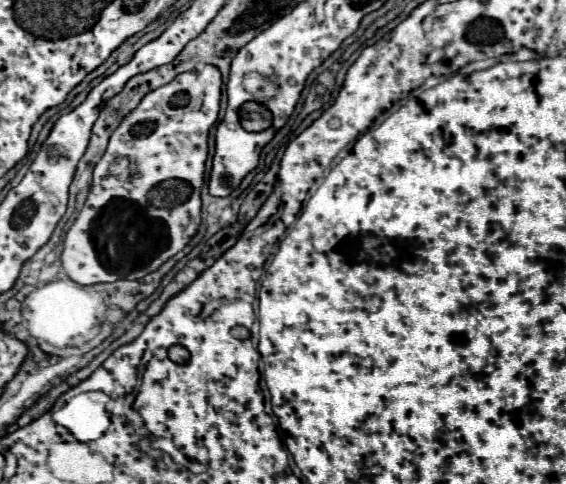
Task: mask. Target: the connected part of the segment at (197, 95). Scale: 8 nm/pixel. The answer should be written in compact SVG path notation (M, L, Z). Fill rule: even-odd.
M204 66L204 70L200 70L200 72L178 74L170 84L160 86L160 88L152 90L150 94L146 94L142 98L142 102L138 104L138 108L134 108L120 122L120 126L112 132L108 148L106 148L102 160L94 168L94 182L90 186L90 194L86 198L86 204L80 210L76 222L72 224L72 228L66 232L66 238L64 238L64 250L62 250L60 260L62 260L62 268L66 270L66 274L74 282L98 284L98 282L114 282L120 278L130 278L130 280L142 278L142 276L158 270L168 258L172 258L176 252L180 252L190 242L190 238L198 232L198 226L200 226L200 188L204 184L204 162L206 162L206 154L208 154L206 152L208 150L208 130L218 120L220 86L222 86L222 76L220 76L218 68L214 68L214 66ZM120 154L126 158L134 158L138 162L136 170L138 170L140 178L120 182L108 174L108 164ZM112 198L126 198L126 200L138 204L138 210L140 210L138 212L138 226L148 226L148 248L144 246L146 242L142 242L140 252L138 252L138 248L136 248L136 252L132 252L132 260L128 260L130 262L128 270L120 270L120 272L110 272L100 264L98 254L96 254L92 240L90 240L92 220L98 216L98 212Z

